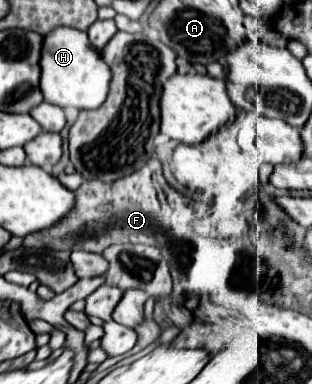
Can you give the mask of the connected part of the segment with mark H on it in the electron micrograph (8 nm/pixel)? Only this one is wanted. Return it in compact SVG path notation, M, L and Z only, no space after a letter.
M57 26L49 34L43 36L43 54L41 54L41 78L39 86L45 102L67 108L73 106L77 110L83 108L99 108L105 102L111 70L103 62L101 54L87 40L87 32Z

